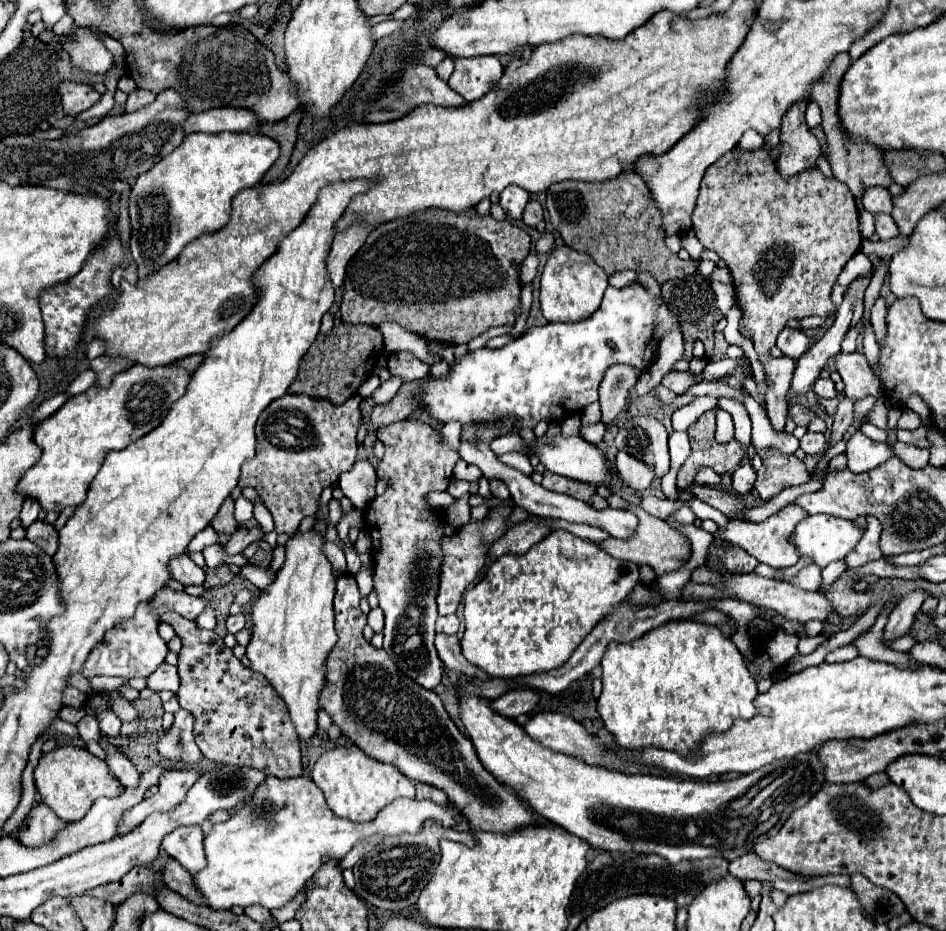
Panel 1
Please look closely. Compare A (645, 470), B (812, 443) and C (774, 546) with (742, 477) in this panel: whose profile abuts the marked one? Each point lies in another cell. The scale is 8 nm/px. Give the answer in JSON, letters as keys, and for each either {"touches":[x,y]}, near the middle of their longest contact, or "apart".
{"A":"apart","B":"apart","C":"apart"}

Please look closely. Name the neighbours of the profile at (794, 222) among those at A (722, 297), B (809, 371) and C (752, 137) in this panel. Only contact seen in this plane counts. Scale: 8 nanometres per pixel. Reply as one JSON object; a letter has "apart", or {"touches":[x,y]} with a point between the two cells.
{"A":{"touches":[735,292]},"B":{"touches":[792,376]},"C":{"touches":[748,151]}}

